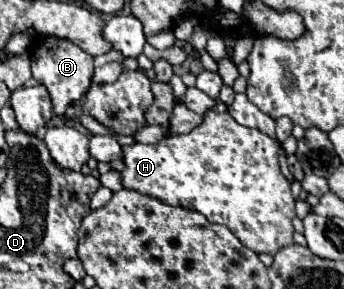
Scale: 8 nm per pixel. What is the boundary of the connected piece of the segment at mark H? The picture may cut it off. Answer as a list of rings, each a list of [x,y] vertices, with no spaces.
[[[208,110],[202,122],[188,134],[170,136],[156,144],[124,146],[124,170],[120,178],[126,190],[136,190],[170,206],[196,210],[210,222],[222,224],[232,230],[238,240],[256,254],[266,252],[274,256],[280,248],[292,244],[292,220],[296,216],[290,184],[280,172],[278,148],[280,144],[274,138],[262,134],[260,130],[238,124],[228,112],[218,114],[216,110]]]

